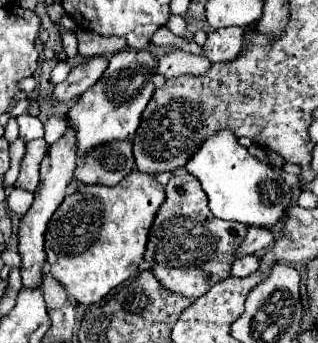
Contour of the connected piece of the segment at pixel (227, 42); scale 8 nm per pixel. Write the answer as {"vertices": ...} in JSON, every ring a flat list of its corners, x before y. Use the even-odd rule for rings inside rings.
{"vertices":[[226,27,208,31,208,39,202,47,202,55,208,57,212,63,224,63,236,59,236,55,242,49,242,35,248,31,248,27]]}

